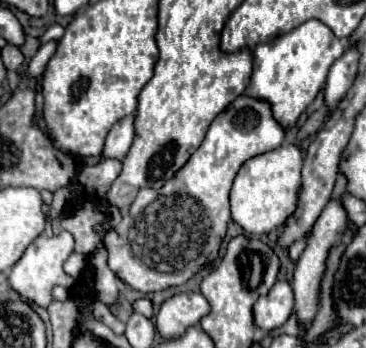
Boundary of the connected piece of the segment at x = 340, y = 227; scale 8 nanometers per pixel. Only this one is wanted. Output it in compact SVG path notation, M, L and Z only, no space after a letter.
M331 200L325 210L321 212L321 216L317 218L315 226L313 226L313 232L309 236L309 244L303 252L303 256L299 258L297 262L297 268L295 268L295 276L291 280L291 286L293 286L293 292L295 292L295 312L299 316L299 320L303 324L311 322L315 312L317 312L317 294L319 294L319 282L321 282L321 276L323 276L323 270L325 270L325 258L327 258L327 252L331 246L343 242L343 234L347 230L347 214L343 210L343 206L339 204L339 200Z

